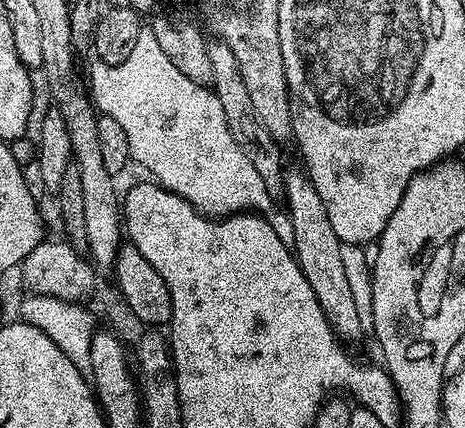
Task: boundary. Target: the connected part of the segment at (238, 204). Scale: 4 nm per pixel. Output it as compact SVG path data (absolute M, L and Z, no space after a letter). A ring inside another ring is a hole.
M144 24L138 32L138 40L130 54L117 66L102 61L93 61L92 90L90 97L99 113L110 120L118 120L118 128L126 132L126 144L130 144L131 161L149 170L151 177L164 189L182 196L201 214L210 218L227 218L230 214L251 212L259 214L278 232L278 240L292 247L294 244L294 228L288 219L287 209L280 210L277 199L266 192L266 184L254 164L246 157L246 152L234 144L234 136L230 136L230 128L226 124L226 116L222 113L222 104L218 104L218 96L206 86L194 84L194 80L186 80L174 64L170 64L170 56L162 52L158 40L154 40L151 25ZM168 114L184 114L184 118L168 118Z

